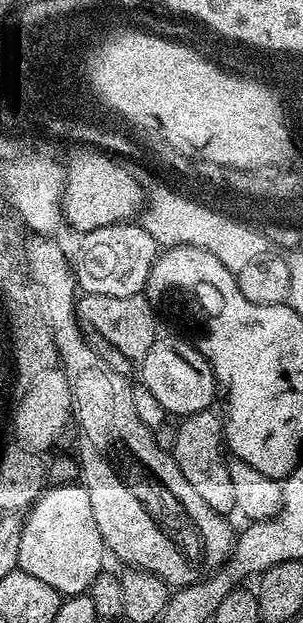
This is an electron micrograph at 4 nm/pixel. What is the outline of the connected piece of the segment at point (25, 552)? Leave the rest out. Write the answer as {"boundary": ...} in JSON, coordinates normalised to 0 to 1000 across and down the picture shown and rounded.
{"boundary":[[[185,777],[149,785],[76,833],[73,867],[59,872],[59,910],[122,931],[165,937],[201,957],[300,949],[304,934],[347,913],[350,878],[310,841],[310,815],[297,815],[297,790],[274,777]]]}

